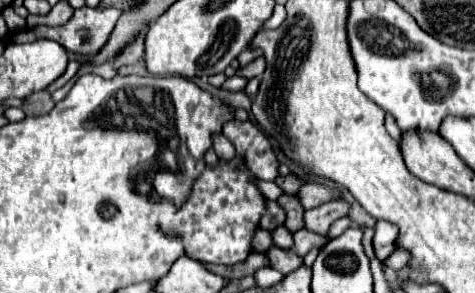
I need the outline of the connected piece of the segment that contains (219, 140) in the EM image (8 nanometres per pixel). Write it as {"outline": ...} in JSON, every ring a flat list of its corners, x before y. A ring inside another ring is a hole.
{"outline":[[213,134,213,150,217,152,219,158,227,158,227,160,231,160,235,152,233,144,223,134]]}

